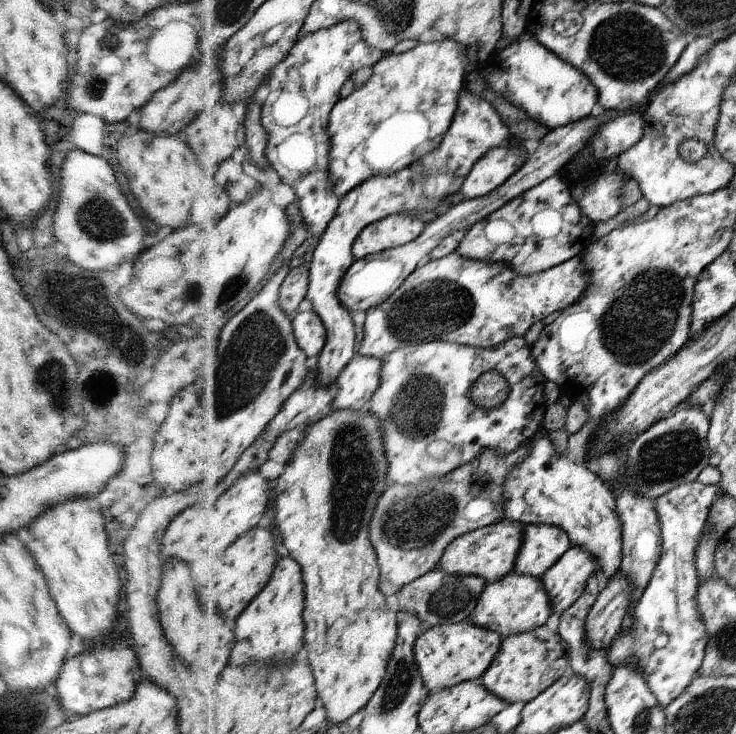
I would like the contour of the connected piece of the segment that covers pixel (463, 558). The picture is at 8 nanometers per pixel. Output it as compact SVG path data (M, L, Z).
M496 521L491 525L460 535L454 540L441 560L440 569L451 575L478 577L485 585L495 583L513 570L521 543L520 528Z

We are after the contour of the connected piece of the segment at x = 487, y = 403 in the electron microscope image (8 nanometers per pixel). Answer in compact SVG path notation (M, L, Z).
M488 371L480 376L471 388L471 400L484 410L498 408L509 393L507 380L496 371Z

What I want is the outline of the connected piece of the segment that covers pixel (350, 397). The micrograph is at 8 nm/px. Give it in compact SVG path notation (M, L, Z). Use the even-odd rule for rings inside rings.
M358 354L336 382L334 410L367 408L382 384L384 367L384 360Z

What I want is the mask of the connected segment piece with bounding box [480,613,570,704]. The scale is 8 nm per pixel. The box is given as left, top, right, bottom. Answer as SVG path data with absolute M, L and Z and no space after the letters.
M552 613L542 626L522 634L510 635L503 640L502 647L491 666L480 680L490 692L508 703L523 702L536 698L552 683L568 674L570 646L559 633L559 616Z

